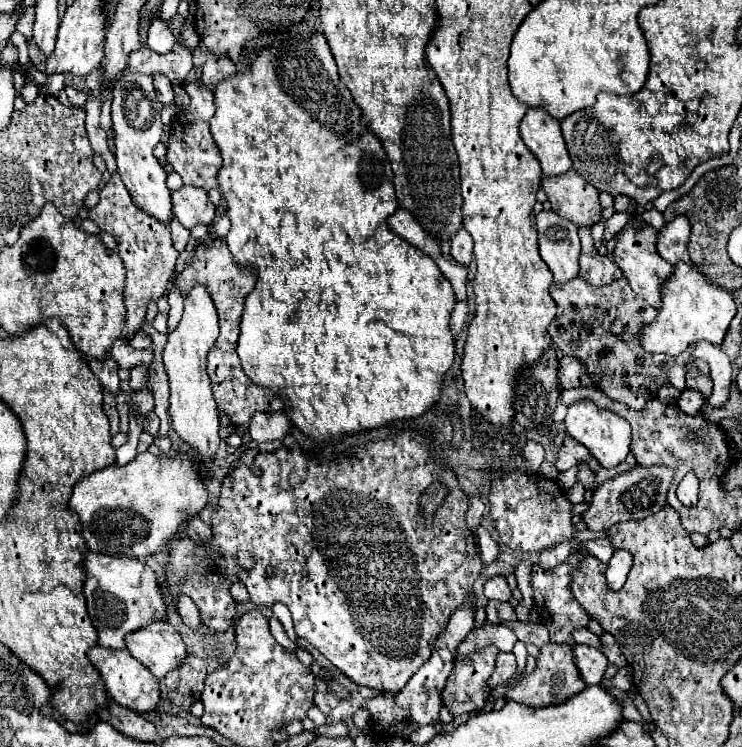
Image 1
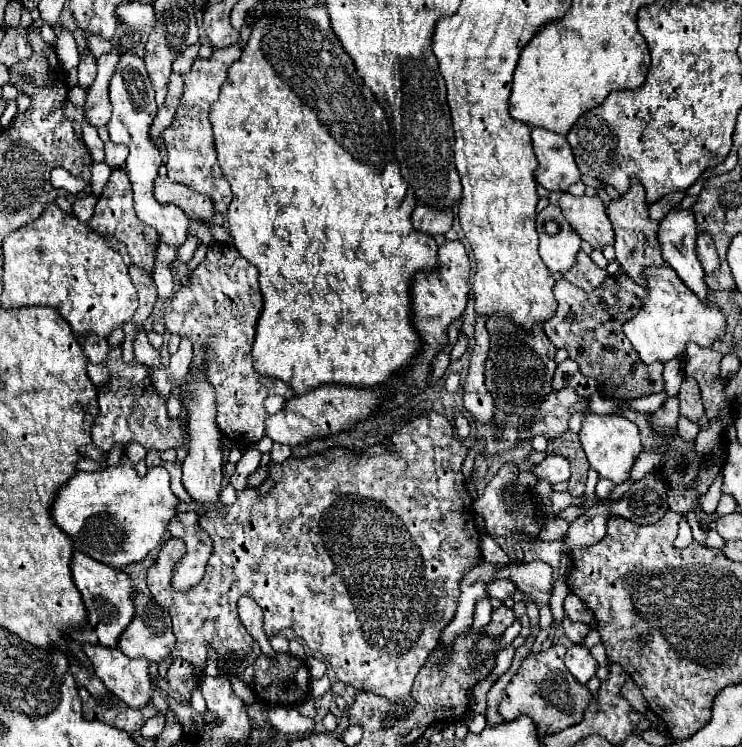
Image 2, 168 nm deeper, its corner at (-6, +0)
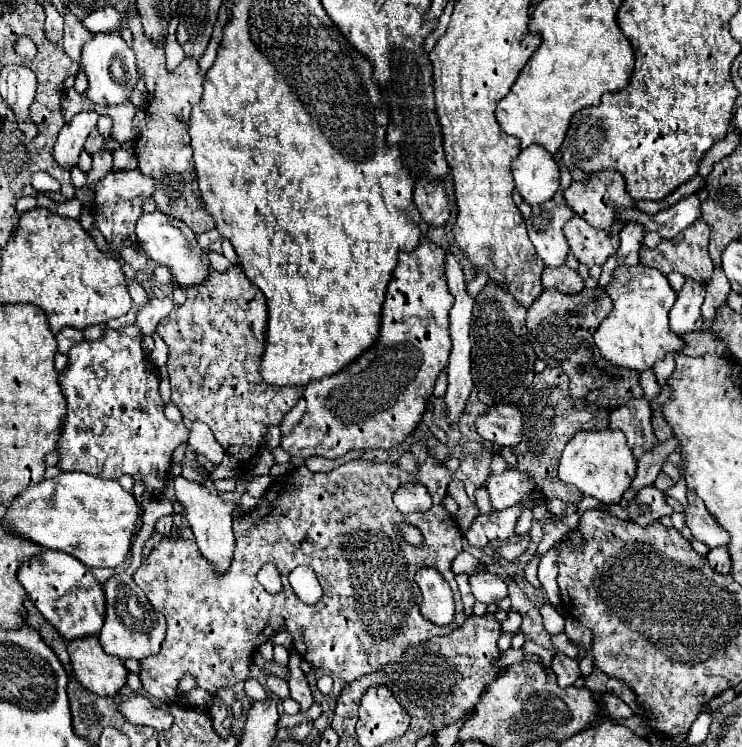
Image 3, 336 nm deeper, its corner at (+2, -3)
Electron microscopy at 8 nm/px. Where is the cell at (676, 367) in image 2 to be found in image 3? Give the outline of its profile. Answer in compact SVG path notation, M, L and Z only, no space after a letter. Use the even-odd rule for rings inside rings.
M651 370L641 372L641 374L639 374L639 384L641 384L647 400L651 402L651 398L655 398L655 394L659 392L659 384L657 384L657 380L655 380L655 374L653 374Z

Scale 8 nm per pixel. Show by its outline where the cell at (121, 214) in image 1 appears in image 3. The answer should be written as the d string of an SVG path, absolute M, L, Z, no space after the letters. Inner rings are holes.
M117 170L109 172L95 184L95 224L103 232L103 236L113 242L117 248L135 246L135 220L143 214L143 203L150 198L155 189L151 177L139 174L139 170ZM127 226L127 228L123 228Z

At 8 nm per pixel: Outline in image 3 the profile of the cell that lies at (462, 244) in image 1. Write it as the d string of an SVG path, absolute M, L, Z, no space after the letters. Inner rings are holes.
M421 236L421 242L411 252L401 252L387 286L385 302L381 308L381 328L377 342L357 356L349 366L341 368L333 376L313 380L305 386L303 396L283 416L281 422L281 448L297 458L339 458L357 448L397 448L417 428L427 410L429 398L437 376L447 370L451 354L449 338L449 310L451 292L447 290L447 278L443 274L443 248Z

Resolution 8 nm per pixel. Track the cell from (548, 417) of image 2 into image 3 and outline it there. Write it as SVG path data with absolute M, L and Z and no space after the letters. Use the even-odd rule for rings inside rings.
M493 406L475 420L479 436L495 446L515 446L521 438L521 410L517 406Z

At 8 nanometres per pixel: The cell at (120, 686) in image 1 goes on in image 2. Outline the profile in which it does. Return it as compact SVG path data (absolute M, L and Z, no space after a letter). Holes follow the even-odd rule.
M83 645L83 651L91 659L97 677L101 677L105 687L115 697L119 697L123 703L127 703L127 705L131 705L135 709L141 709L141 707L145 707L151 701L153 683L151 683L147 659L131 659L123 651L119 651L117 647L109 649L109 647L99 647L99 645Z

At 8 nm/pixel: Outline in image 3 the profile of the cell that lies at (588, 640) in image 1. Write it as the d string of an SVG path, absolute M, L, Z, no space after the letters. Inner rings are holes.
M543 604L539 612L541 612L541 616L543 616L543 626L545 626L545 630L547 630L551 636L563 632L565 620L557 614L557 610L555 610L551 604Z

